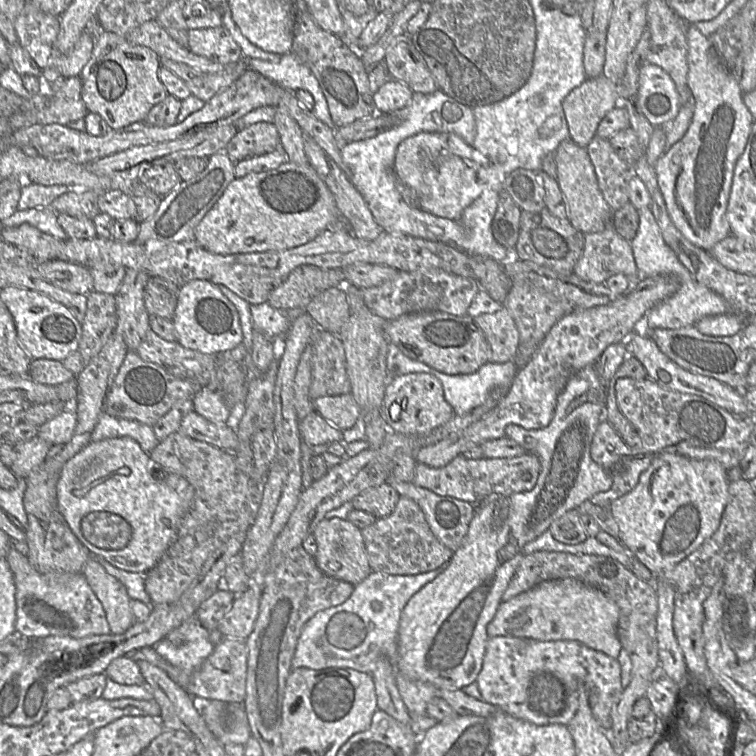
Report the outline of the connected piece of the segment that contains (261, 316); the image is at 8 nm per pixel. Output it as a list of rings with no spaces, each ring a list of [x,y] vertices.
[[[268,302],[250,305],[250,313],[254,330],[271,340],[283,337],[290,324],[285,311],[273,308]]]

